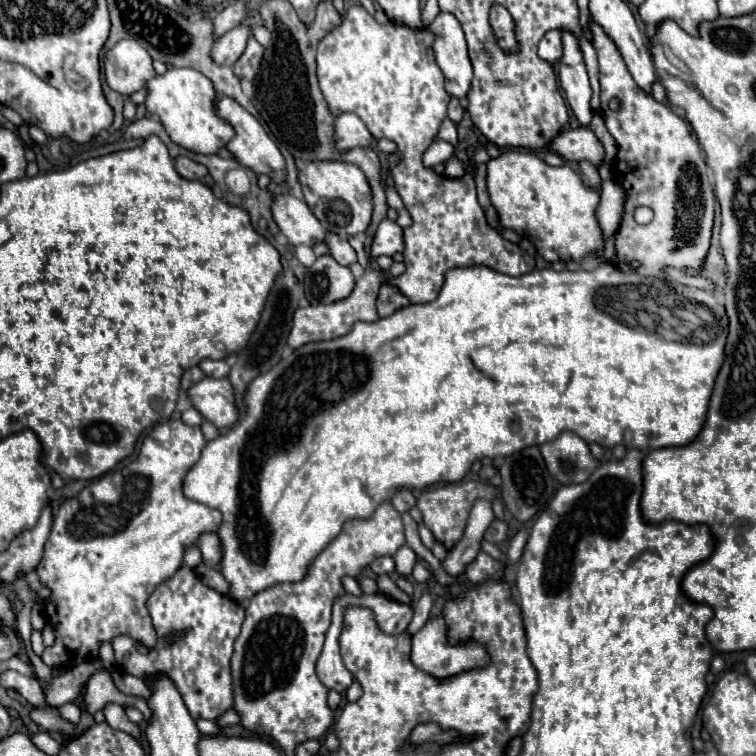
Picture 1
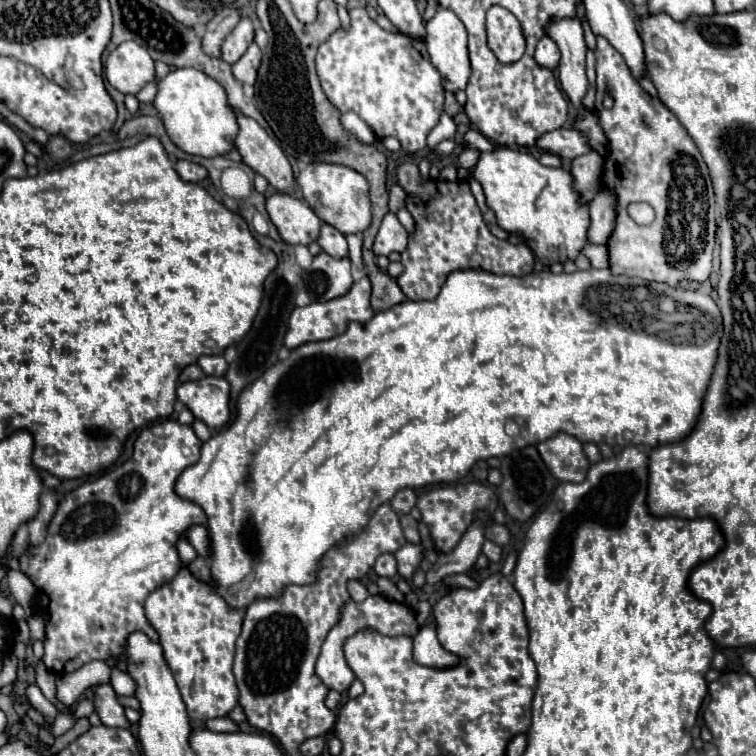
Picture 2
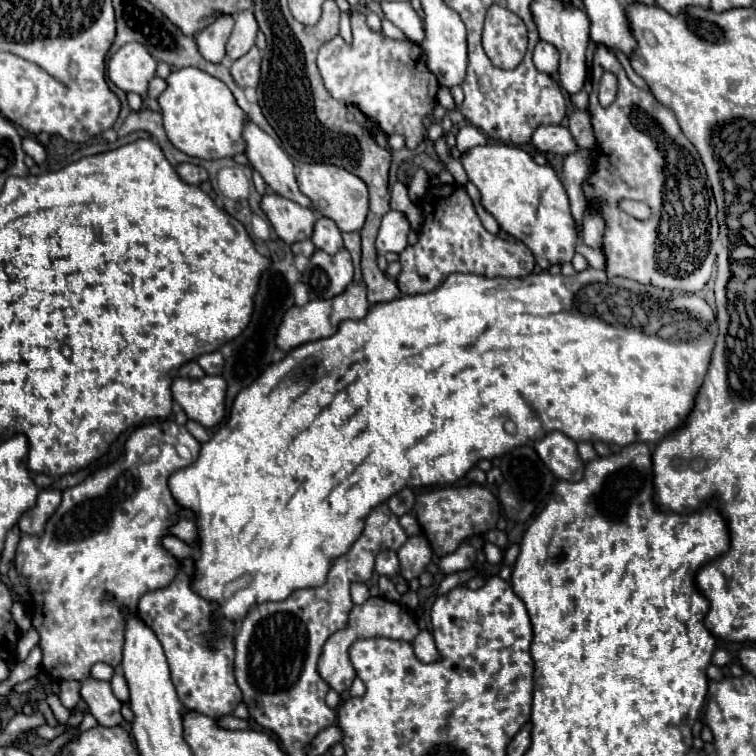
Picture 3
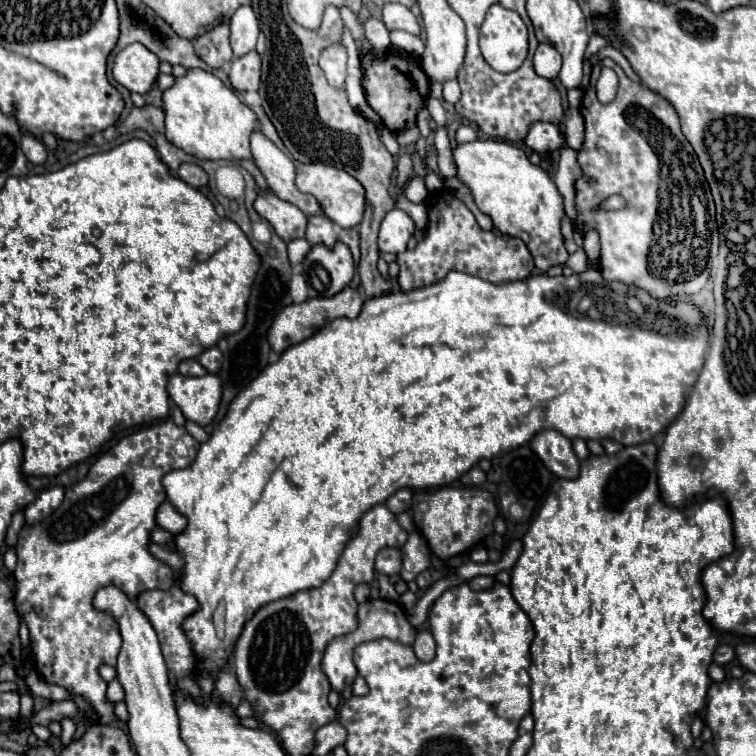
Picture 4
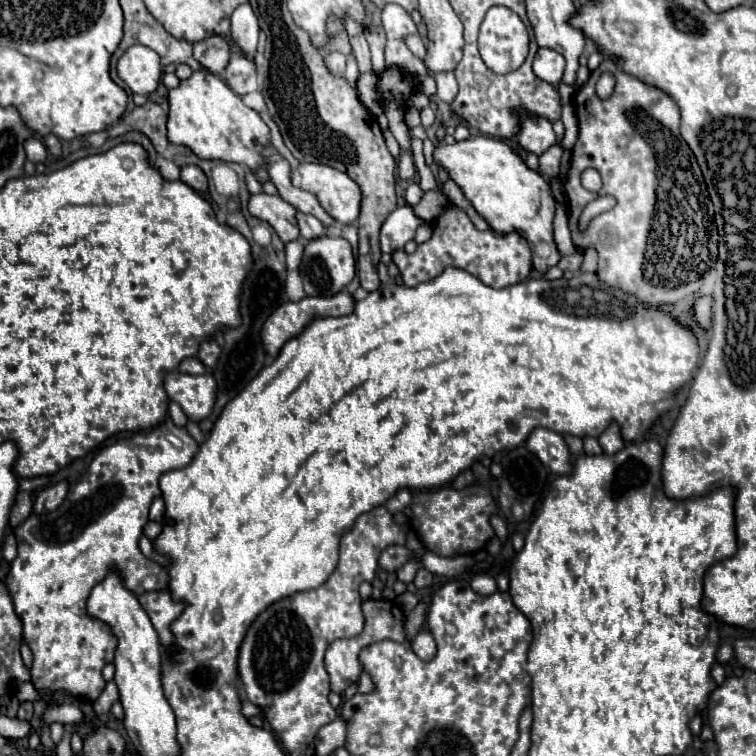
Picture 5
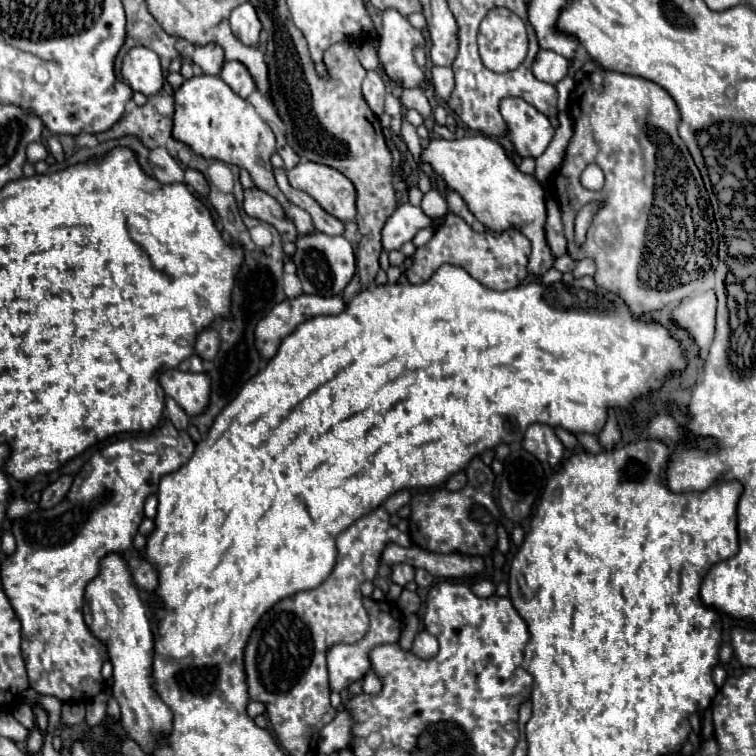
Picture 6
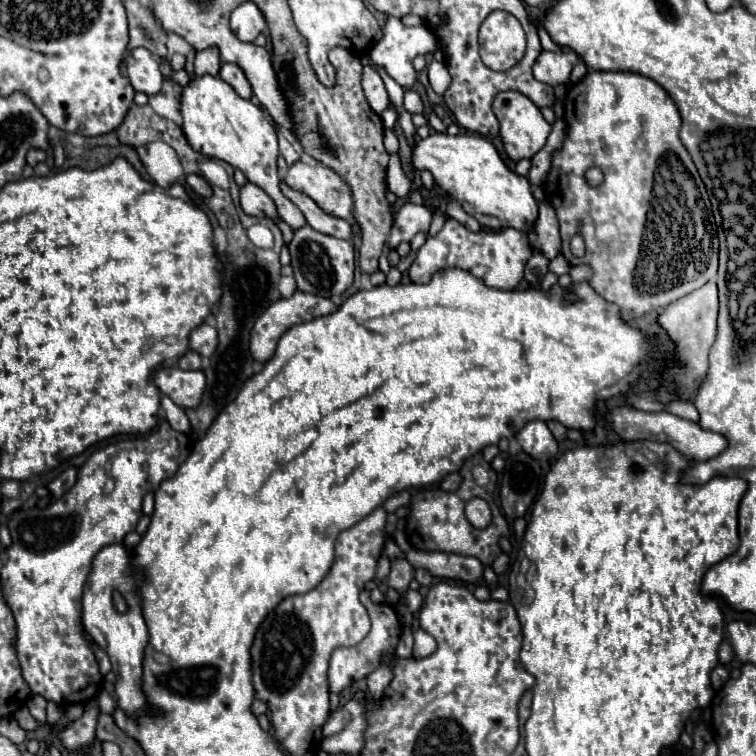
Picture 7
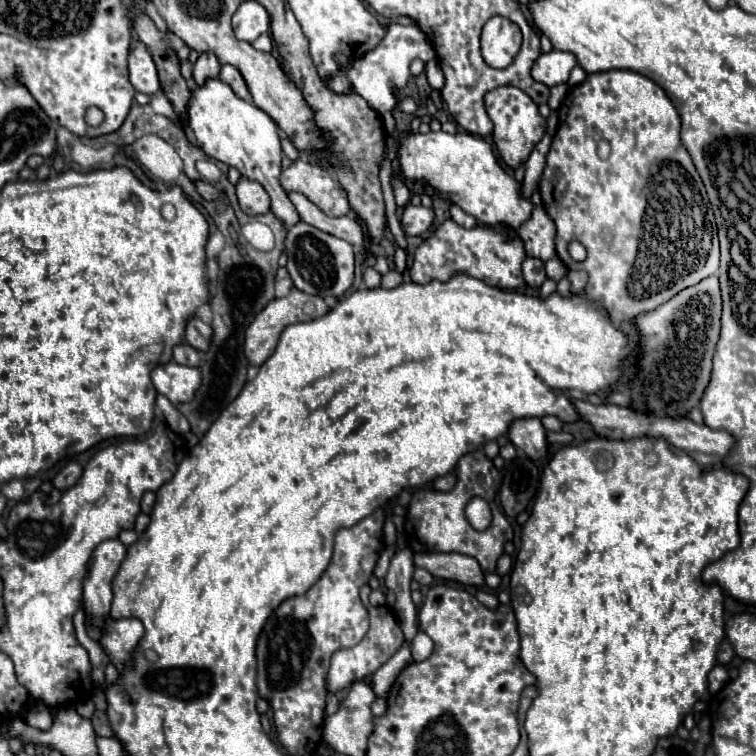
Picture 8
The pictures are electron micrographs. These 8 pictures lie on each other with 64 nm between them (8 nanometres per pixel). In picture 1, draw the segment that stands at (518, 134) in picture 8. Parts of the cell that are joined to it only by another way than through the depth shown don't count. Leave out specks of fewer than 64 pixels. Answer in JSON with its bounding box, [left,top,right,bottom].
[548,128,604,166]

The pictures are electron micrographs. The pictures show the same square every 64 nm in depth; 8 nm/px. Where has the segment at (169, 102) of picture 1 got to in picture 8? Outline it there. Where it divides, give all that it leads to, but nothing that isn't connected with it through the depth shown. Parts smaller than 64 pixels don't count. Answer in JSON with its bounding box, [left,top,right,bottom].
[188,80,300,226]

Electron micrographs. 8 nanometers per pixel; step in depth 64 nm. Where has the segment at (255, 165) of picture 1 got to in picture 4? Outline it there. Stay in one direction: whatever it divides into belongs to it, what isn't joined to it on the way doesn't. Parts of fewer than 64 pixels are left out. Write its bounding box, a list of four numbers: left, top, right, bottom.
[250,132,324,216]

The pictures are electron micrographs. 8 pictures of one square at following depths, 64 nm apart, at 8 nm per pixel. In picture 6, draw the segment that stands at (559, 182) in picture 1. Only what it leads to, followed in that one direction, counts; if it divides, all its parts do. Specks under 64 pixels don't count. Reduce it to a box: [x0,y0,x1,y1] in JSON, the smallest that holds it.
[420,134,554,276]

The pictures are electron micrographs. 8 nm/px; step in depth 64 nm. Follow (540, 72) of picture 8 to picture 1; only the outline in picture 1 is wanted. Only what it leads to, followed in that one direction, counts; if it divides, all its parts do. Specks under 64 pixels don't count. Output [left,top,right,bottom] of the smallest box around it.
[538,30,562,64]

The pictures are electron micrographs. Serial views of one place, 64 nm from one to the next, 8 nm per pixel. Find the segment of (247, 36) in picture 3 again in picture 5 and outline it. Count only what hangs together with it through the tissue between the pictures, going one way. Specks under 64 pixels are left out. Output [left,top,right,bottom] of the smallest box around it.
[232,4,260,54]

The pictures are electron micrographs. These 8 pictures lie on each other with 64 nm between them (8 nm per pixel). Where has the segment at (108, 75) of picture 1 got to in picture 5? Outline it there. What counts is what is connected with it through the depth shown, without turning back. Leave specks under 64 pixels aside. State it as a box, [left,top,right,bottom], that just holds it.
[118,44,162,96]

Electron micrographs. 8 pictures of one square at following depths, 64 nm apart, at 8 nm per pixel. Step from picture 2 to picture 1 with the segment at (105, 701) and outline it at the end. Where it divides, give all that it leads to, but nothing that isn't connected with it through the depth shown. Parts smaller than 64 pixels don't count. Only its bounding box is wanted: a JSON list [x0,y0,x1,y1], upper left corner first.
[102,702,140,738]

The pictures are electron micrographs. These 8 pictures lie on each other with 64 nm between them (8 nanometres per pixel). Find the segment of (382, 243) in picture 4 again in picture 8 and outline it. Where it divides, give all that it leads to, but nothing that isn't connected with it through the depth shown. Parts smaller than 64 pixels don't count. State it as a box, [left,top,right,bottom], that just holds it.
[402,204,434,236]

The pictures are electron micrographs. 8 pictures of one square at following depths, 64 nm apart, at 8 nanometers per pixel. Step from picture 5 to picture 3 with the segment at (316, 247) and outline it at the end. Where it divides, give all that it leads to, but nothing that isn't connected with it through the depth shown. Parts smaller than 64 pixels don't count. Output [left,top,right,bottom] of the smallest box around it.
[302,248,352,298]

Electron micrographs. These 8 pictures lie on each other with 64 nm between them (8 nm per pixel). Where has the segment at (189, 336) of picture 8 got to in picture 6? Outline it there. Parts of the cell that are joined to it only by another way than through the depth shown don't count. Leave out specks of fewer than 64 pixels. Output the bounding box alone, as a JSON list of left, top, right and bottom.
[194,328,220,360]

